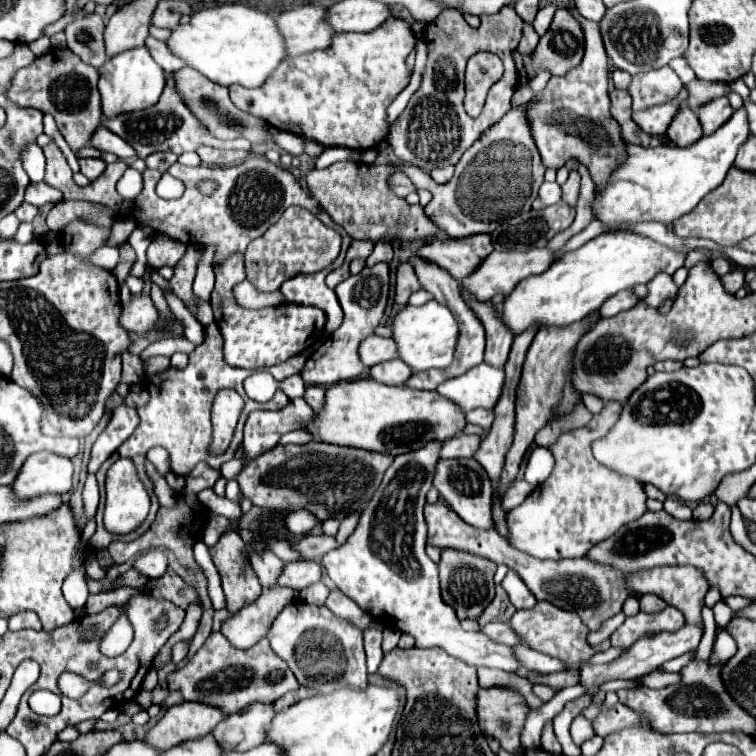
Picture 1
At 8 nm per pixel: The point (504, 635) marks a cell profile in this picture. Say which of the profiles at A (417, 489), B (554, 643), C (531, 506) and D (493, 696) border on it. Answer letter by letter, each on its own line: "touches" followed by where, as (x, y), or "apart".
A: touches (495, 641)
B: touches (516, 632)
C: apart
D: apart

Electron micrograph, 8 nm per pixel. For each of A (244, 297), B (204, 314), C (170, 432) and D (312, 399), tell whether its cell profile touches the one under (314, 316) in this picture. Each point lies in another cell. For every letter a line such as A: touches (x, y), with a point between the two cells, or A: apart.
A: touches (252, 308)
B: touches (212, 310)
C: touches (223, 350)
D: apart

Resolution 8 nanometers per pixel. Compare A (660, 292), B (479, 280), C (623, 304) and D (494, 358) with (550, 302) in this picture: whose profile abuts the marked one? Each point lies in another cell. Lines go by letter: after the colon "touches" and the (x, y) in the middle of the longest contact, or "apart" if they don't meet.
A: touches (658, 273)
B: touches (530, 276)
C: touches (613, 295)
D: touches (505, 325)

